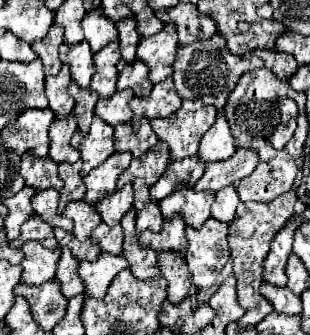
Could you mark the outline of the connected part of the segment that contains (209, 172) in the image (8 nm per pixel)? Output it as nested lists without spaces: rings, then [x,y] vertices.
[[[238,148],[232,158],[224,160],[224,162],[216,162],[212,166],[206,166],[204,176],[194,184],[196,190],[210,190],[210,192],[218,192],[228,184],[240,182],[242,178],[246,178],[248,174],[254,172],[258,164],[258,154],[254,150],[248,148]]]

